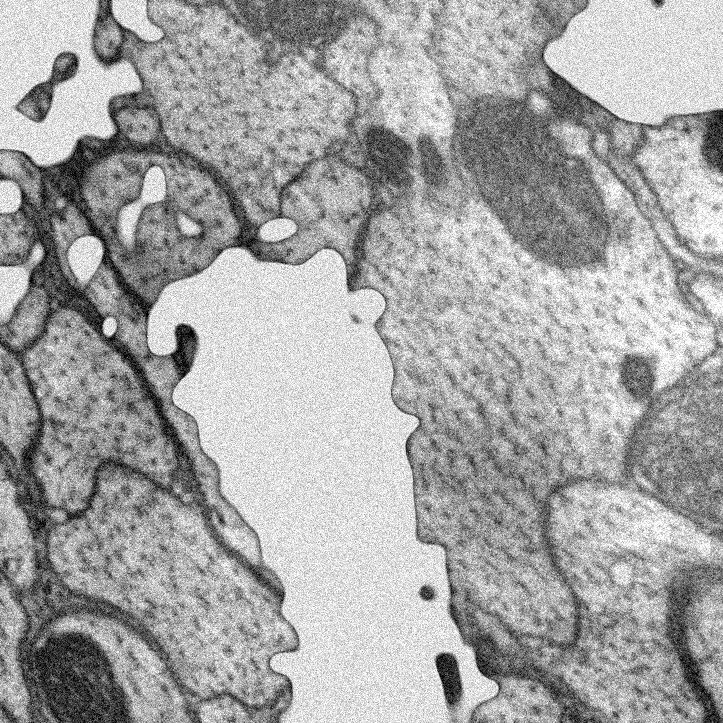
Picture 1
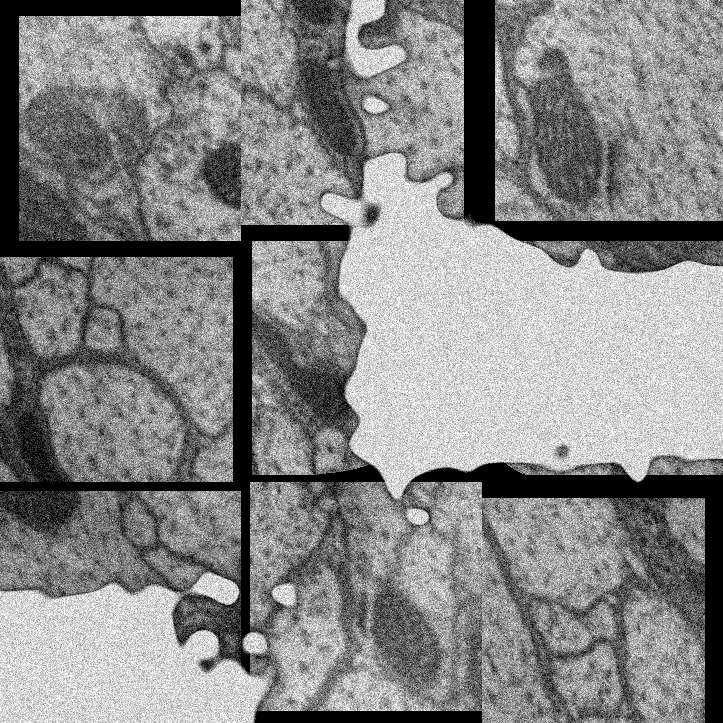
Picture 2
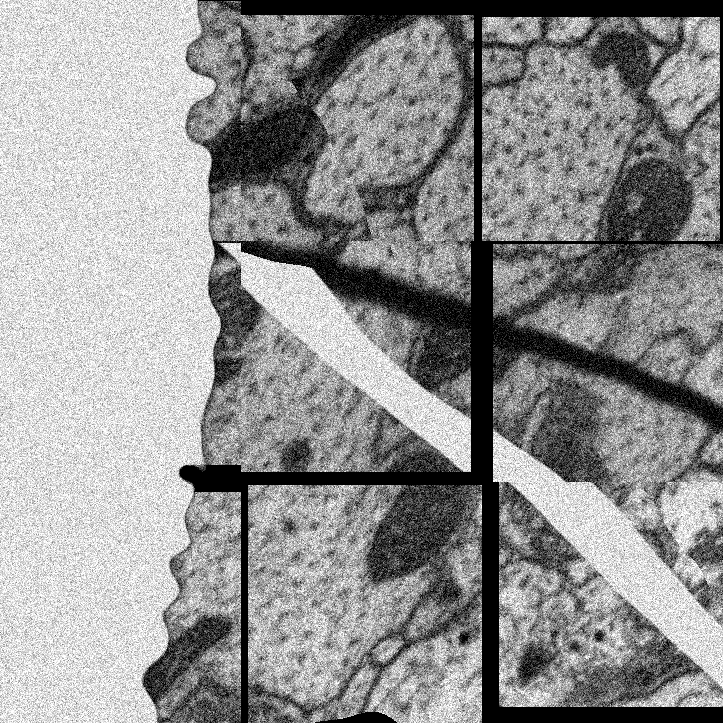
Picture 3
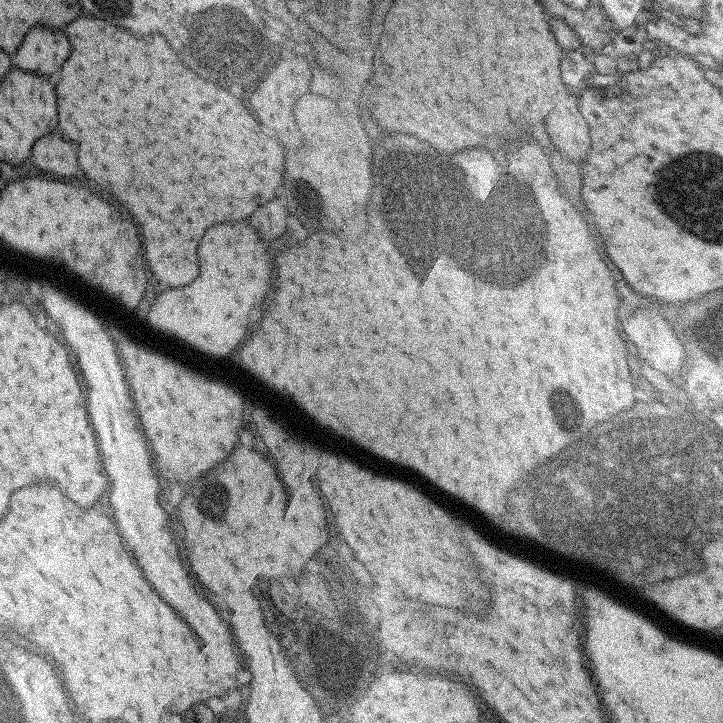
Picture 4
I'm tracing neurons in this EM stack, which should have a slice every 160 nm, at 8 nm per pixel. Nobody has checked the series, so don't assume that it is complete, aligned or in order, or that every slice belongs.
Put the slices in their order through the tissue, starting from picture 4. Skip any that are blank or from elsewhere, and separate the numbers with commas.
4, 1, 2, 3

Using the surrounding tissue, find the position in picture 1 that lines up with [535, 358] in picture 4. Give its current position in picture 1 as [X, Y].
[594, 314]

